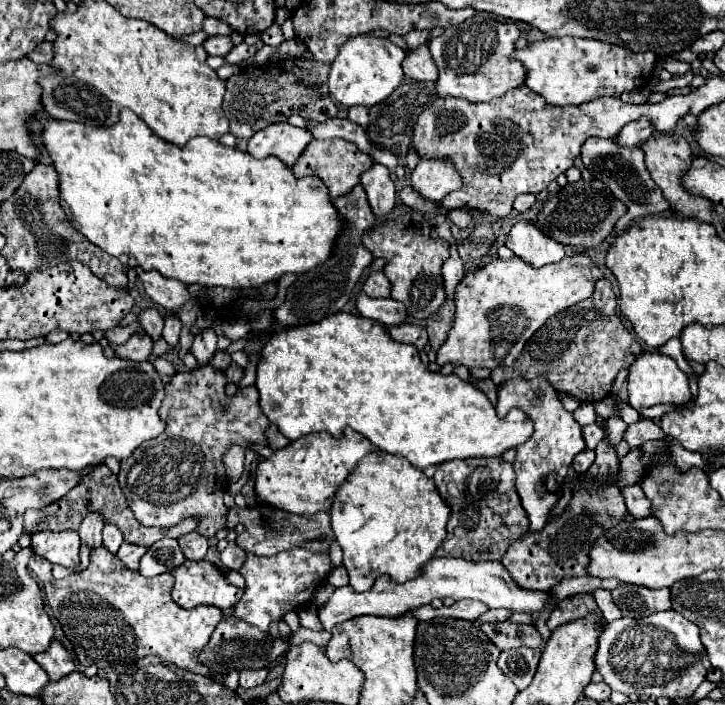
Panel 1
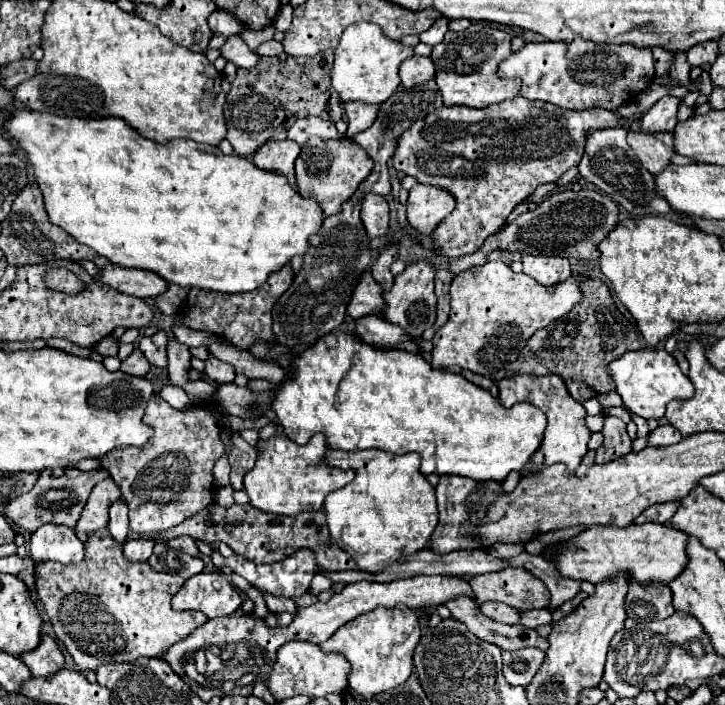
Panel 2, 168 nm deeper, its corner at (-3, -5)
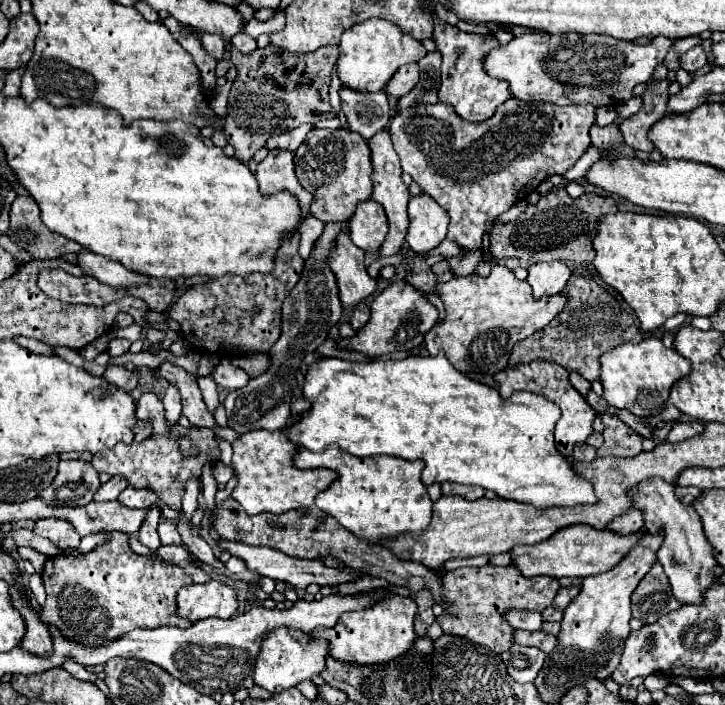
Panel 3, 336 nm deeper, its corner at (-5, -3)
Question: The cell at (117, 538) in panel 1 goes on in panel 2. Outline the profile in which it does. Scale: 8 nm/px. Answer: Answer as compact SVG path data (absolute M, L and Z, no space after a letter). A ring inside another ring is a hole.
M118 498L110 506L108 530L114 536L114 540L120 540L120 544L126 542L126 534L128 534L128 506L126 506L126 502L122 498Z

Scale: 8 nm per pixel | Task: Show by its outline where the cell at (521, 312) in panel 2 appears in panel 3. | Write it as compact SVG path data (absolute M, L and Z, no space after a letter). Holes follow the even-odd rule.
M498 262L492 266L488 276L468 274L440 284L438 296L446 306L446 318L426 334L426 350L432 356L444 350L456 370L480 374L496 374L504 370L504 366L508 366L512 346L532 336L536 330L542 330L568 302L564 294L534 300L528 282L518 280L512 270Z

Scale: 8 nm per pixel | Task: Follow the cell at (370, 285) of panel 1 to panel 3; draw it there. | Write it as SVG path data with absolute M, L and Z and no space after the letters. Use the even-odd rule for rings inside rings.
M386 130L378 132L376 136L372 136L368 140L370 144L370 150L372 150L372 166L374 166L374 174L372 174L372 180L374 180L374 194L372 198L376 202L380 202L386 210L386 216L388 216L388 234L386 234L386 240L380 248L380 258L388 258L392 254L398 254L404 246L404 238L406 238L406 228L408 228L408 214L406 214L406 206L408 206L408 200L410 200L410 194L408 194L408 188L404 186L404 182L400 180L400 174L402 174L402 168L400 168L400 160L398 160L398 154L392 146L392 140L390 140L390 134Z

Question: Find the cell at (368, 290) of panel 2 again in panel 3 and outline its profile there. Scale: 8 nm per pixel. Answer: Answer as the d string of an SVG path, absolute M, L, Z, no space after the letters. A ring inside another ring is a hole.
M342 234L338 238L336 252L328 258L340 286L340 300L346 308L354 308L376 290L376 280L366 272L364 256L364 250L354 246L352 240Z

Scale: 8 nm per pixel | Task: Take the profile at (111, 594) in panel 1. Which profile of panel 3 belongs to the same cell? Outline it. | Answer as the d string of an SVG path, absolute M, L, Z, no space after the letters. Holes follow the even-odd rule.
M108 532L108 540L88 554L48 558L42 580L48 594L40 610L42 620L60 626L68 638L76 638L76 642L84 642L84 646L112 642L120 638L120 634L136 628L192 626L188 618L176 614L176 592L184 584L192 584L192 578L156 556L136 554L128 544L128 536L120 532Z

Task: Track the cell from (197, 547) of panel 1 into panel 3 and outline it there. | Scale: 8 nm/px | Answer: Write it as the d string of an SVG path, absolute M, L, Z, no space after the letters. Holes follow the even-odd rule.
M170 520L160 522L158 534L160 534L160 542L162 542L162 544L182 546L182 538L180 538L180 532L176 530L176 524L174 524L174 522L170 522Z

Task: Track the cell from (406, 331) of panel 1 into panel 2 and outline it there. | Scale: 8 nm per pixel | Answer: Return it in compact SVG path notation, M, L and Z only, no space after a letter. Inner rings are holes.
M376 314L358 318L358 320L356 320L356 334L358 334L366 344L390 346L390 344L406 342L406 336L402 334L402 328L396 328L394 324L386 324L386 322L380 320L380 316L376 316Z

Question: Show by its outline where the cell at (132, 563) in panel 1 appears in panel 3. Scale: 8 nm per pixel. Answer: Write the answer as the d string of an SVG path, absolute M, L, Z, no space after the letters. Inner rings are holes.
M152 508L150 512L148 512L148 516L146 516L146 520L144 520L144 526L138 530L138 538L140 538L140 542L144 544L144 546L148 546L150 550L156 550L158 546L160 546L160 538L158 538L158 518L160 518L160 514L158 514L158 510L156 508Z

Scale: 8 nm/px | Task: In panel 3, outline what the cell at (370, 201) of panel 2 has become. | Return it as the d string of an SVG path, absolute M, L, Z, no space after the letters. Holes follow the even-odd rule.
M372 198L360 202L350 220L350 240L364 252L372 252L382 246L386 232L388 220L384 208Z

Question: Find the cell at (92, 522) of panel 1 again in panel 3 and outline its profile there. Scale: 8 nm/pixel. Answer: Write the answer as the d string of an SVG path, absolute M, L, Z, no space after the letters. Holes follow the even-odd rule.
M112 476L106 484L102 484L96 494L94 500L116 500L118 494L128 486L128 482L122 476Z

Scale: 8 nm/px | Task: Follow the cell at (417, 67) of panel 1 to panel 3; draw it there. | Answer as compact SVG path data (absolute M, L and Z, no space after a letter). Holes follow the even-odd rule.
M416 62L408 64L408 66L402 66L394 76L392 80L388 82L388 86L384 88L388 94L392 94L394 98L400 98L404 94L408 94L416 84L418 84L418 78L420 78L420 66Z

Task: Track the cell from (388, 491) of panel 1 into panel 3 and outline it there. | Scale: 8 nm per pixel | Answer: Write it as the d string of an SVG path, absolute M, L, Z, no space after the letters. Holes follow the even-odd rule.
M330 446L322 454L314 454L306 448L300 448L294 458L294 466L322 466L338 472L338 480L334 480L332 486L316 498L316 506L328 516L336 518L340 526L344 526L356 538L368 544L380 544L382 540L390 540L400 534L418 538L432 518L434 502L430 500L426 486L420 480L420 472L424 468L424 462L420 460L410 462L396 456L356 458L350 454L342 454L336 446Z

